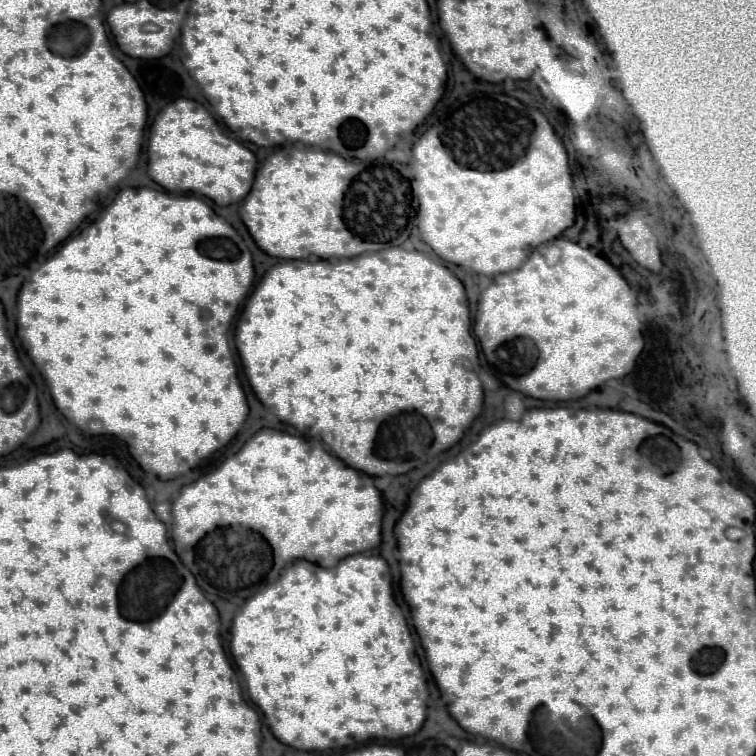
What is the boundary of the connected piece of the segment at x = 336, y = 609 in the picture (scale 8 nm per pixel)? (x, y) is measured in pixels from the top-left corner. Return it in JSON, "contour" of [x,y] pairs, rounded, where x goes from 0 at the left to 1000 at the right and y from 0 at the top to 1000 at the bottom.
{"contour":[[[463,734],[437,753],[421,750],[421,747],[407,745],[407,742],[392,742],[381,753],[376,753],[376,758],[370,761],[370,766],[365,771],[360,771],[352,779],[347,779],[344,784],[339,784],[317,806],[317,811],[312,811],[312,816],[307,819],[304,837],[307,837],[304,864],[310,866],[310,874],[328,903],[328,919],[344,935],[349,948],[354,951],[354,959],[357,959],[357,967],[362,970],[362,975],[368,980],[373,980],[376,985],[384,985],[384,988],[397,991],[397,993],[431,993],[431,991],[452,991],[460,985],[481,983],[487,978],[521,980],[521,978],[548,972],[563,951],[566,911],[561,903],[561,890],[556,882],[556,872],[550,869],[548,848],[545,848],[545,840],[540,835],[532,806],[526,803],[526,798],[521,795],[521,787],[519,787],[513,745],[503,734],[489,734],[489,737]]]}

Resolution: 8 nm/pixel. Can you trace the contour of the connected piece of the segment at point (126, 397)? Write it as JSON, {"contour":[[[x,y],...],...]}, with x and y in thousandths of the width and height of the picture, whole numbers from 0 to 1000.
{"contour":[[[196,247],[161,250],[156,261],[135,279],[135,284],[116,303],[90,316],[71,337],[61,340],[61,345],[34,366],[21,393],[19,419],[13,422],[8,417],[8,421],[11,425],[20,425],[21,431],[24,430],[21,442],[26,455],[22,455],[21,464],[30,484],[34,488],[38,484],[49,488],[50,493],[38,492],[40,497],[45,505],[56,501],[62,507],[71,536],[93,560],[98,560],[116,578],[151,575],[164,581],[172,602],[183,610],[183,615],[190,623],[204,626],[214,636],[225,636],[235,628],[243,628],[262,610],[272,607],[275,602],[296,591],[325,557],[328,549],[325,522],[312,496],[312,483],[307,478],[299,438],[307,433],[307,426],[320,403],[320,396],[327,393],[336,370],[333,337],[323,324],[320,313],[304,300],[304,295],[288,287],[270,263],[257,258],[228,258]]]}

